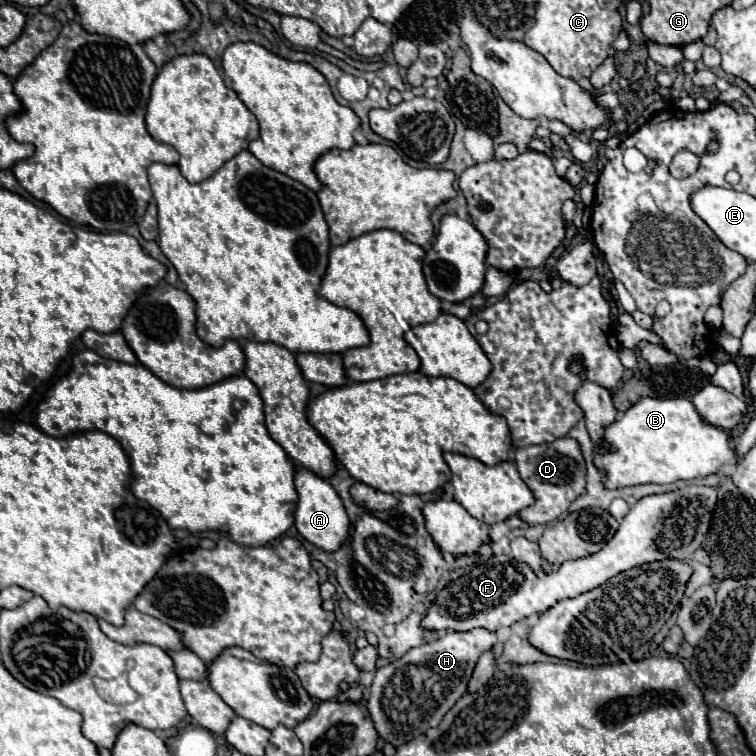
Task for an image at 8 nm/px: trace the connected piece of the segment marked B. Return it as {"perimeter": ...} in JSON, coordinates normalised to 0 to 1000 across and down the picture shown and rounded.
{"perimeter":[[[849,526],[802,566],[802,585],[810,587],[815,598],[794,593],[786,614],[799,622],[802,643],[807,646],[889,640],[894,635],[931,632],[947,627],[960,614],[976,614],[966,571],[931,558],[907,526]]]}

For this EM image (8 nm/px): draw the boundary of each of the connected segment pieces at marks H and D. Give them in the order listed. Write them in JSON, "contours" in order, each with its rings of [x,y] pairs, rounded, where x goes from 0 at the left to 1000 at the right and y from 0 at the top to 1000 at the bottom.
{"contours":[[[[624,831],[616,836],[590,833],[579,847],[545,857],[532,870],[500,884],[489,907],[489,923],[484,926],[484,939],[500,976],[526,989],[542,981],[542,976],[561,971],[566,963],[579,960],[587,944],[616,918],[632,868],[648,860],[656,849],[656,836],[643,831]]],[[[754,577],[738,579],[730,587],[685,593],[680,611],[690,635],[701,643],[701,648],[709,656],[709,667],[688,677],[688,685],[704,696],[735,690],[751,675],[751,669],[775,651],[775,611],[767,587]]]]}

